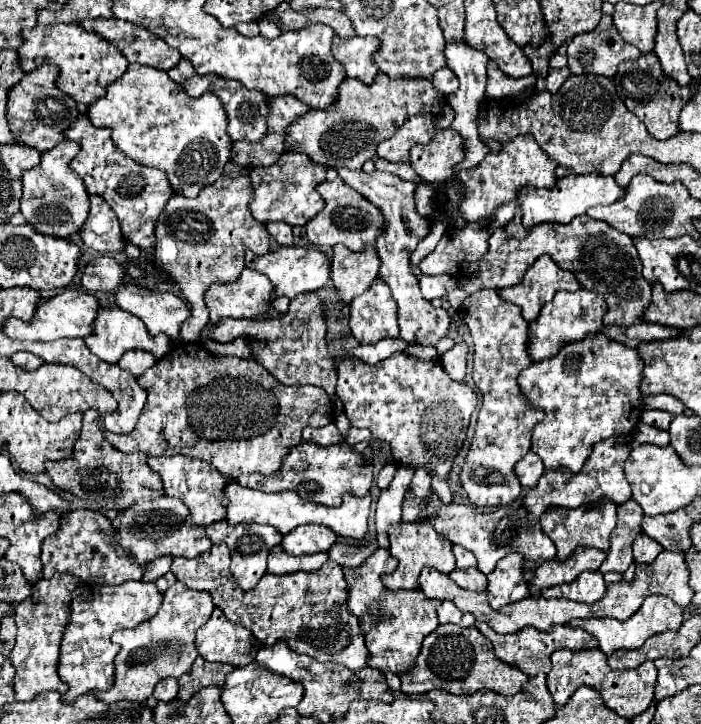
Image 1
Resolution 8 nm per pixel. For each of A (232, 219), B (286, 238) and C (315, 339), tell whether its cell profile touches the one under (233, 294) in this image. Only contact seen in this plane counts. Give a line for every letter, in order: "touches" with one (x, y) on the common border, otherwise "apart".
A: touches (218, 283)
B: apart
C: touches (233, 317)

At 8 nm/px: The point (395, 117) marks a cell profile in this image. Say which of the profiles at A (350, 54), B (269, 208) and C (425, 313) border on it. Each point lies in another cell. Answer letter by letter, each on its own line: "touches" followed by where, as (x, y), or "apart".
A: touches (363, 81)
B: touches (309, 160)
C: touches (348, 169)

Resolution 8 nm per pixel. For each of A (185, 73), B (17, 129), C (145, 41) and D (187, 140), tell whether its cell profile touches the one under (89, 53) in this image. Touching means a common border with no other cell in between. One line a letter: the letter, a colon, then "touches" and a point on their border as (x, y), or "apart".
A: apart
B: touches (55, 80)
C: touches (104, 39)
D: touches (110, 84)

